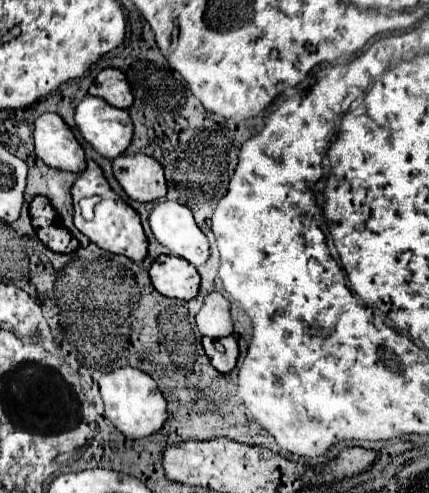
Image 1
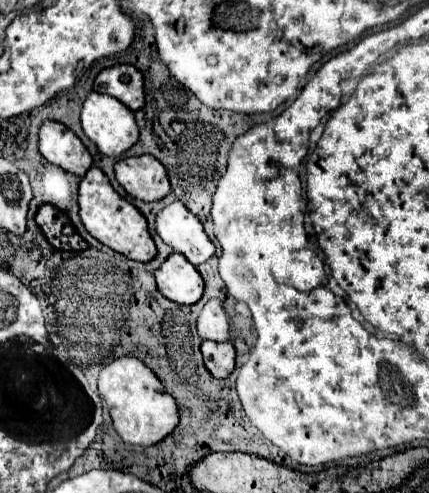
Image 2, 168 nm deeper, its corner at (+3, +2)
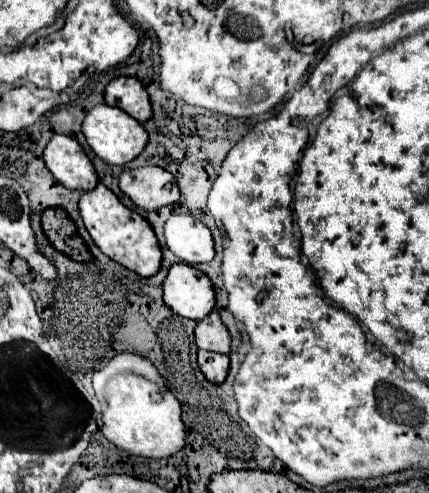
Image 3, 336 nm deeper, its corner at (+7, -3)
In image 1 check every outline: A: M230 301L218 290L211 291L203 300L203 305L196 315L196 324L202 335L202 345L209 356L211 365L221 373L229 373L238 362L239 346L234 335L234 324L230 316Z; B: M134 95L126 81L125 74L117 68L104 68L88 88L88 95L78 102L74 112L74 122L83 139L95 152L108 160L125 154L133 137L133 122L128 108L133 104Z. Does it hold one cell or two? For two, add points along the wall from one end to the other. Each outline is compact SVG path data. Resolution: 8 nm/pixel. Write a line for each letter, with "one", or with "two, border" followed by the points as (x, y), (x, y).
A: two, border (231, 335), (228, 334), (220, 338), (202, 336)
B: two, border (88, 94), (99, 96), (109, 104), (127, 110)

